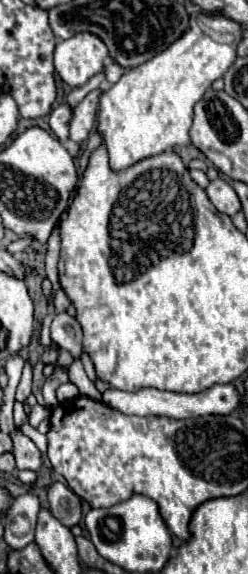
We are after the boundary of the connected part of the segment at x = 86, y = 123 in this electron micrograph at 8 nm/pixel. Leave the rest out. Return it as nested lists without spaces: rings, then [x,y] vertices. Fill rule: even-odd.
[[[102,89],[90,91],[76,107],[74,107],[74,119],[70,123],[70,139],[74,143],[84,143],[88,133],[94,129],[96,123],[96,109],[98,99],[102,95]]]

